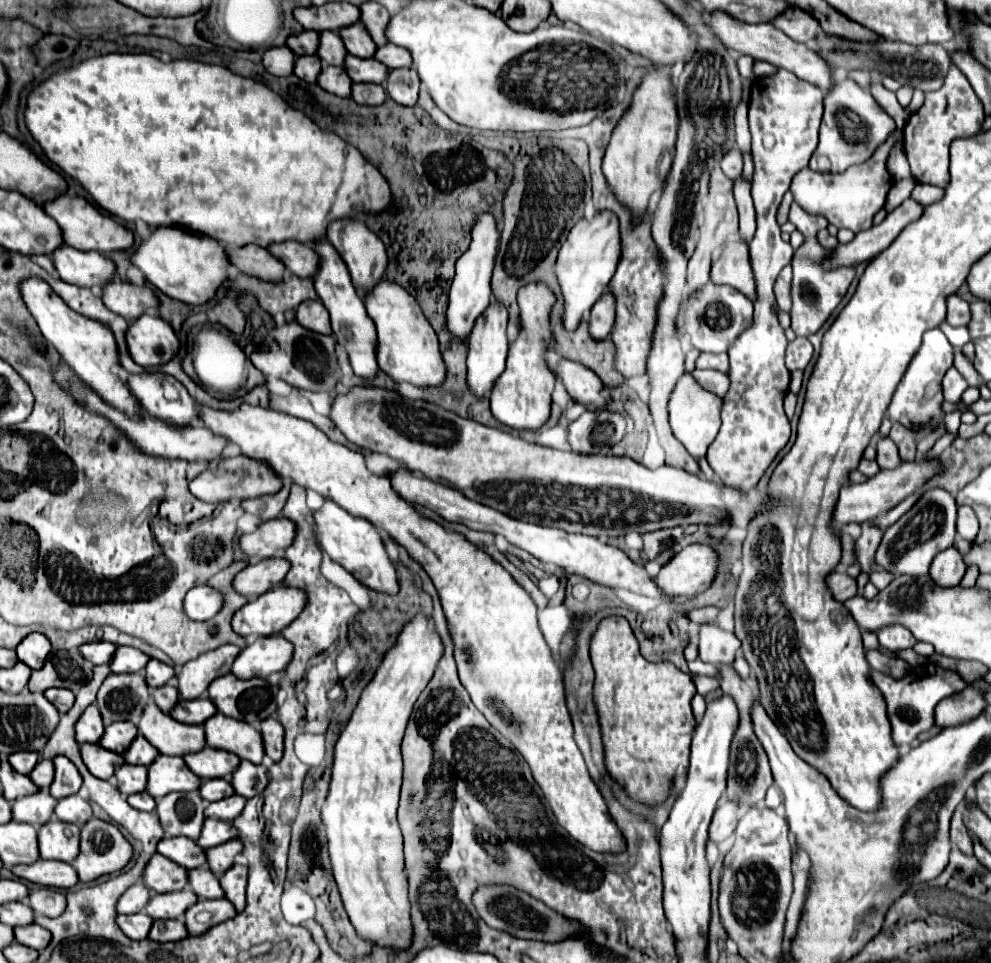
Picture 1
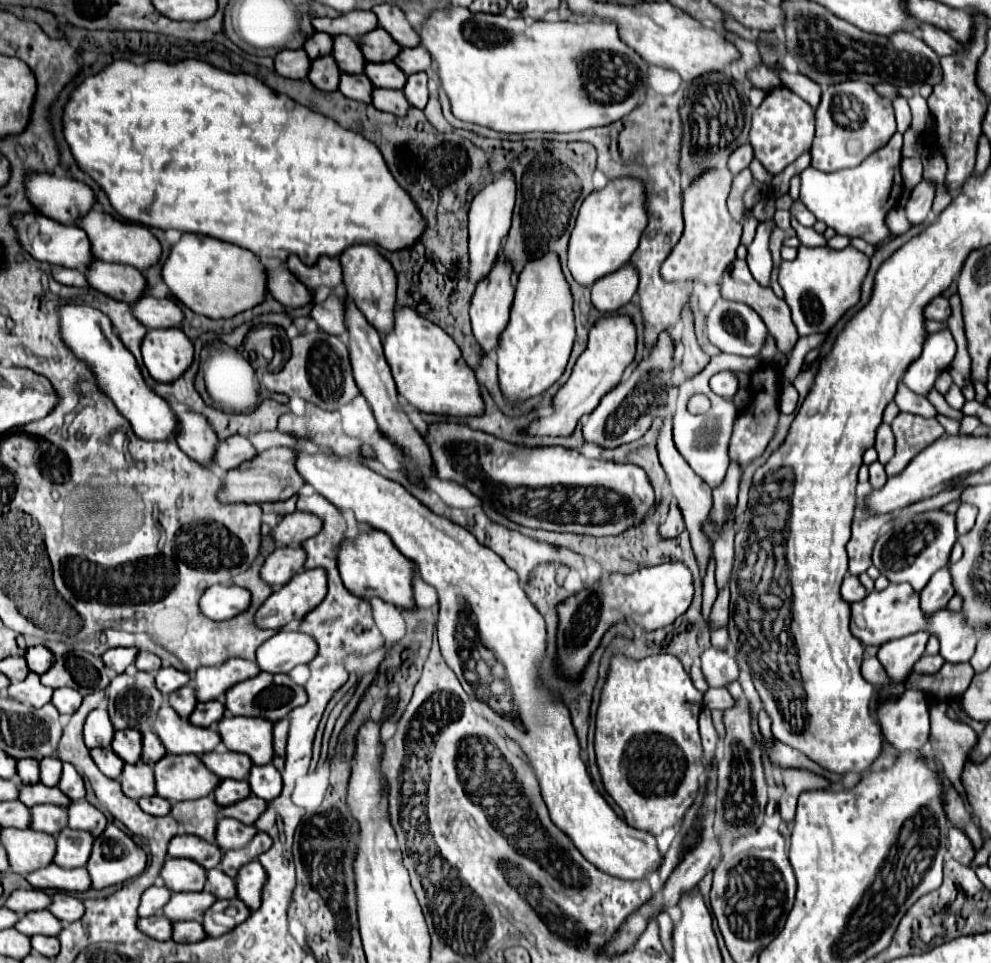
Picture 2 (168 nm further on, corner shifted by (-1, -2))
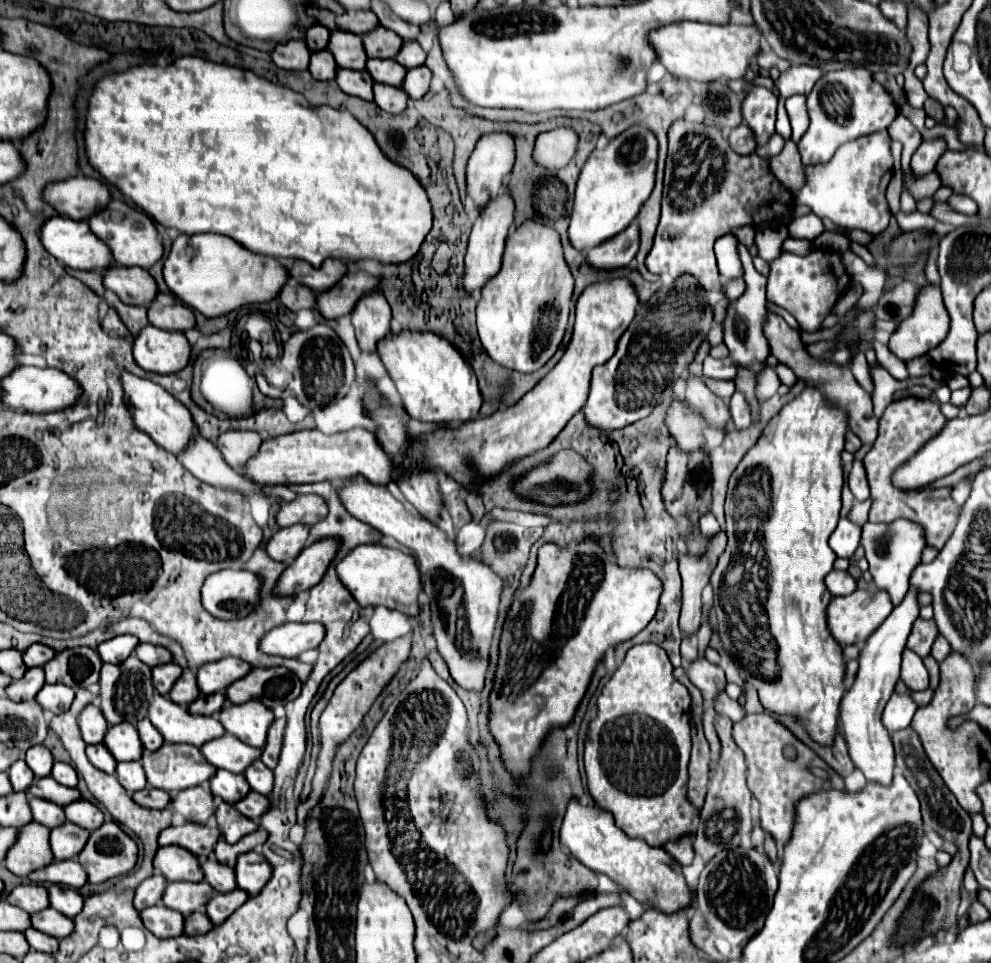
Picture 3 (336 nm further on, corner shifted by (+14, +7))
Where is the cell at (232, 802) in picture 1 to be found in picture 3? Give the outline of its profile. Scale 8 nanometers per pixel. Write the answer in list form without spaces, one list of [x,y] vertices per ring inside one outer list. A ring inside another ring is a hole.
[[[250,791],[244,799],[240,799],[240,801],[236,803],[236,809],[240,809],[240,813],[244,813],[246,817],[260,821],[260,817],[270,809],[270,805],[272,805],[272,803],[268,801],[268,797],[260,795],[260,793],[256,793],[256,791]]]

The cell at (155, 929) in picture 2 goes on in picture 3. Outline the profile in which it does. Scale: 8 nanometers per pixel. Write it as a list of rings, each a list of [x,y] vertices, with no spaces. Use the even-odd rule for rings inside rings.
[[[162,903],[140,911],[140,917],[144,921],[144,927],[160,939],[178,937],[184,933],[184,915],[168,909]]]

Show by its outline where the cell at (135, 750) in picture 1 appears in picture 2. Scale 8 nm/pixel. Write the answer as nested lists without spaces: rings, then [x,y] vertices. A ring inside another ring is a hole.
[[[145,732],[143,734],[143,752],[141,752],[141,762],[153,766],[159,758],[165,756],[167,750],[163,750],[163,744],[159,738],[155,738],[155,732]]]

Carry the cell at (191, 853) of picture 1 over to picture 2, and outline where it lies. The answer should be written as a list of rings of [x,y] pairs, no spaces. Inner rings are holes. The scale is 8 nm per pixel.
[[[189,834],[175,836],[169,842],[167,852],[171,858],[189,858],[199,866],[203,866],[205,870],[211,870],[221,862],[221,850],[215,844],[203,842],[199,838],[191,838]]]

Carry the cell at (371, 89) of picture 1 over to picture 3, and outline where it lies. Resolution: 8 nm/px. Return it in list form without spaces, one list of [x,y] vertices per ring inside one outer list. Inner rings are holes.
[[[374,85],[374,103],[380,105],[380,109],[384,109],[386,113],[402,113],[408,107],[408,93],[404,93],[404,89],[400,87],[392,87],[392,85]]]

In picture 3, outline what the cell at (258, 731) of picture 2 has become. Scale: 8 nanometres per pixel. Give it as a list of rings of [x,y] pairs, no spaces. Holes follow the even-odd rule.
[[[248,701],[244,705],[226,703],[218,715],[224,729],[240,741],[252,747],[266,745],[266,733],[274,721],[274,713],[260,701]]]

